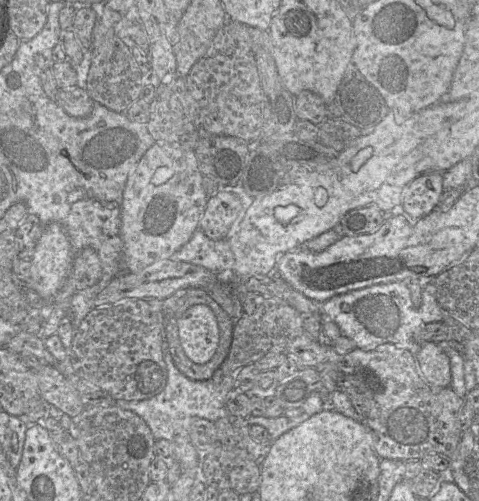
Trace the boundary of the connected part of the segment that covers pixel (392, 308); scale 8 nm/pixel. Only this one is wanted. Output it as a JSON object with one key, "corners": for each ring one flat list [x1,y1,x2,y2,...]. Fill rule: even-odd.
{"corners":[[424,276,418,280,422,283,419,307,413,305,410,292,403,282,393,282,333,296,320,303,321,313,337,324,342,335,352,340,356,348,370,351,380,344,390,343,415,356,421,348,421,344,413,339,415,331,427,323,443,320,442,310,436,300,434,276]]}

